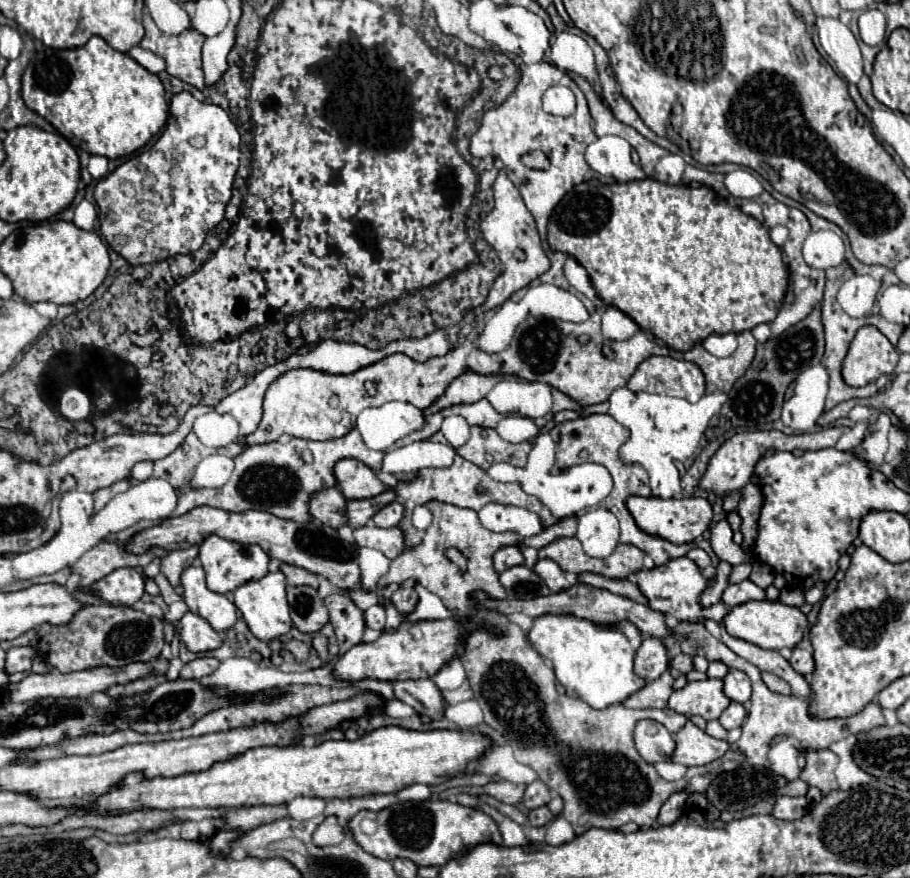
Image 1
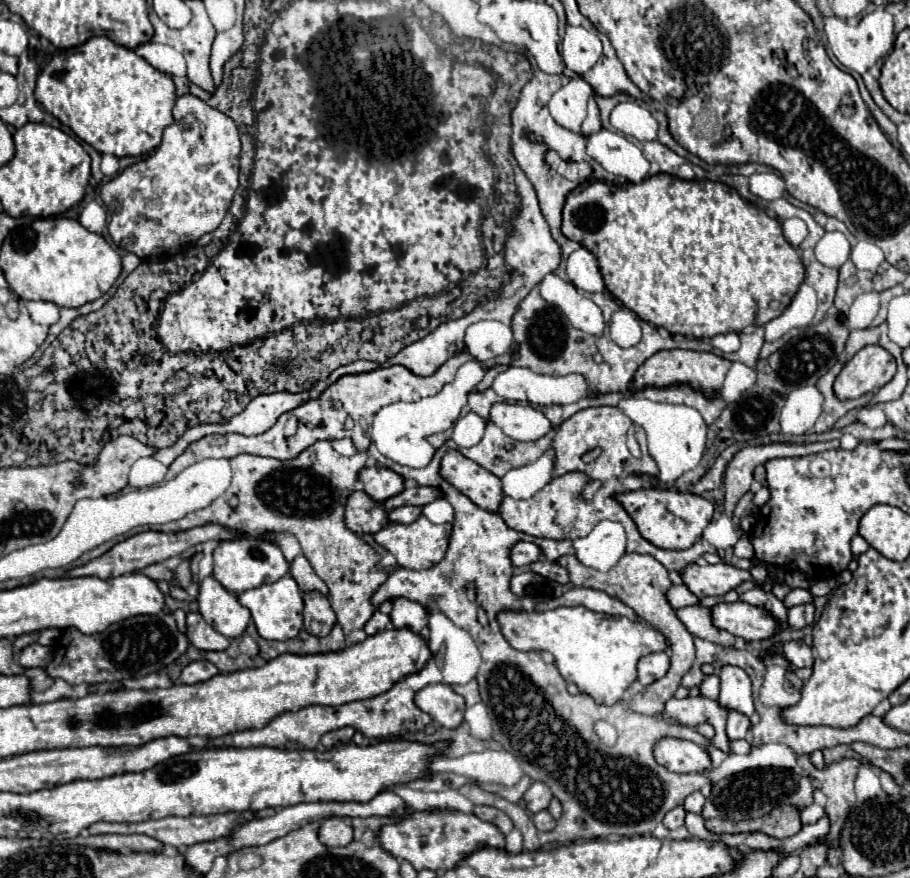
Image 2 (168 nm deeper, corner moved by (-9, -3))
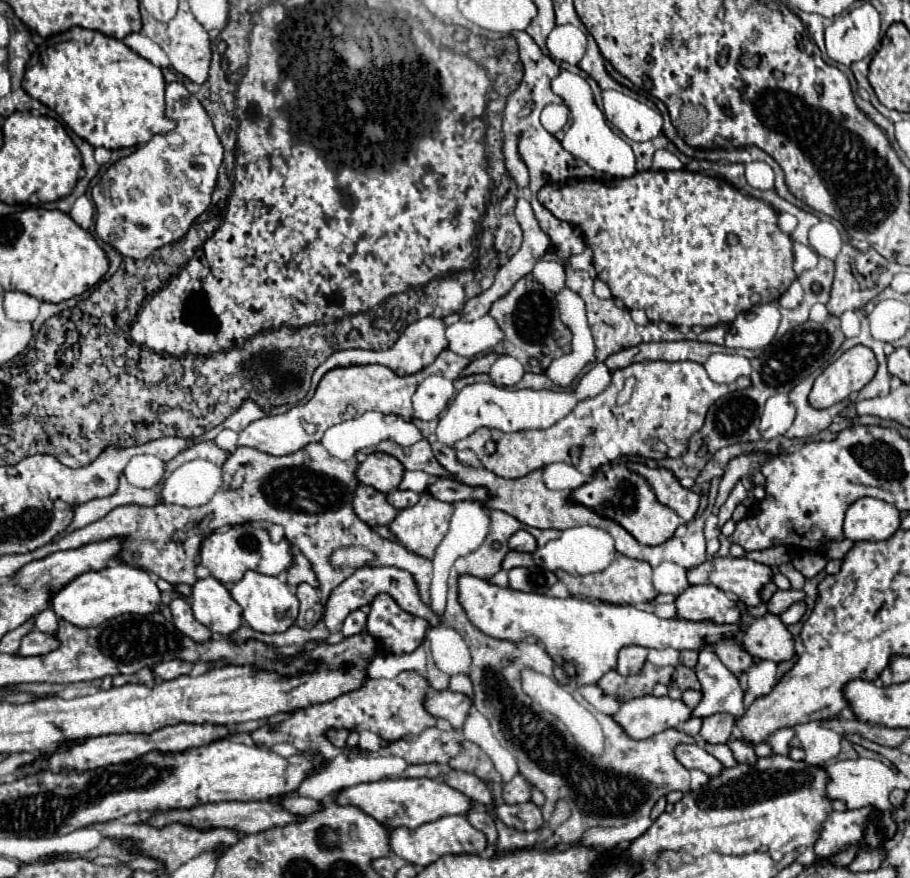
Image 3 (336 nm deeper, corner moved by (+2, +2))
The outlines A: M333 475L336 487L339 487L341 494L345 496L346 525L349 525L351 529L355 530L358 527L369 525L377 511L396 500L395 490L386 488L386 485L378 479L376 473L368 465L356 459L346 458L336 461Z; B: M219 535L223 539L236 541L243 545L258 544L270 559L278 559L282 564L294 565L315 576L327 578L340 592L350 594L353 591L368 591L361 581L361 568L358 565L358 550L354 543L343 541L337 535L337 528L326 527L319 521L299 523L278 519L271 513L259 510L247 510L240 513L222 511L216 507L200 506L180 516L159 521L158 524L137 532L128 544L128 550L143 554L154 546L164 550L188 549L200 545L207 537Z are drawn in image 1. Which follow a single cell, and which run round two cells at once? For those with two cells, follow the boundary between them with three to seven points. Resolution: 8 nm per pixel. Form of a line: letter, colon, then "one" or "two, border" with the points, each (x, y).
A: two, border (386, 489), (368, 498), (346, 500)
B: one

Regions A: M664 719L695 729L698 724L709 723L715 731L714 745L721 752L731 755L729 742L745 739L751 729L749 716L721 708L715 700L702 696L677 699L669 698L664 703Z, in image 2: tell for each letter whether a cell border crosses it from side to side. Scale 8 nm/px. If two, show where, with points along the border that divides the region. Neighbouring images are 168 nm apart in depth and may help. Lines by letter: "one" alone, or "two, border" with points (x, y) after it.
A: two, border (728, 711), (724, 721), (724, 730), (730, 740)

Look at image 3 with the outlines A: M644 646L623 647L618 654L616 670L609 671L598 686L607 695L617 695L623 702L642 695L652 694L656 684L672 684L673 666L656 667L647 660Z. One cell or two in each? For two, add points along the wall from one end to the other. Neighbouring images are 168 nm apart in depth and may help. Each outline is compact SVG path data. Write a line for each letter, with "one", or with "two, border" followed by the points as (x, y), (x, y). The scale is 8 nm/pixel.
A: two, border (647, 662), (639, 673), (634, 675), (620, 674), (616, 669)

